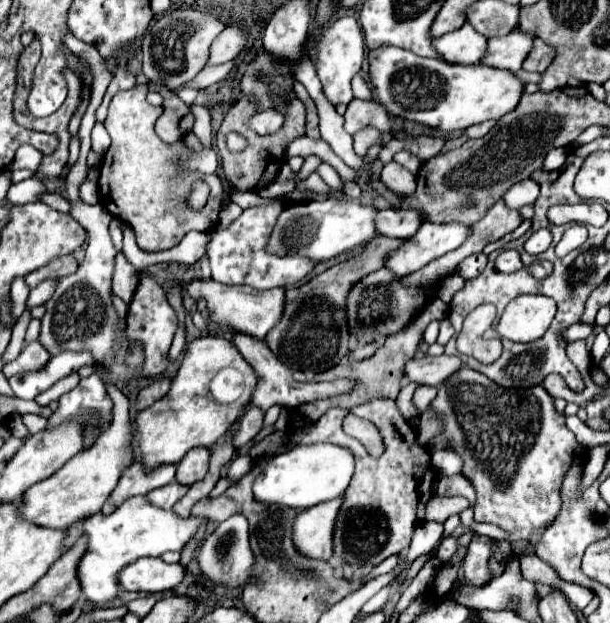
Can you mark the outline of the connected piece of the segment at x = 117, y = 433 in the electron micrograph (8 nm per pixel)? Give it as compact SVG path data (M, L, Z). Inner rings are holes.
M104 377L108 393L114 401L114 419L112 425L100 435L100 439L96 441L96 445L92 449L86 449L82 453L78 453L76 457L72 457L70 461L66 461L56 473L52 473L48 479L32 485L24 495L22 501L18 505L18 513L38 525L38 527L50 527L50 529L66 529L68 525L96 513L102 509L104 501L108 499L108 495L114 491L114 487L118 485L120 479L120 467L128 467L132 463L132 427L128 421L128 407L130 401L128 397L116 387L110 385L108 379Z

